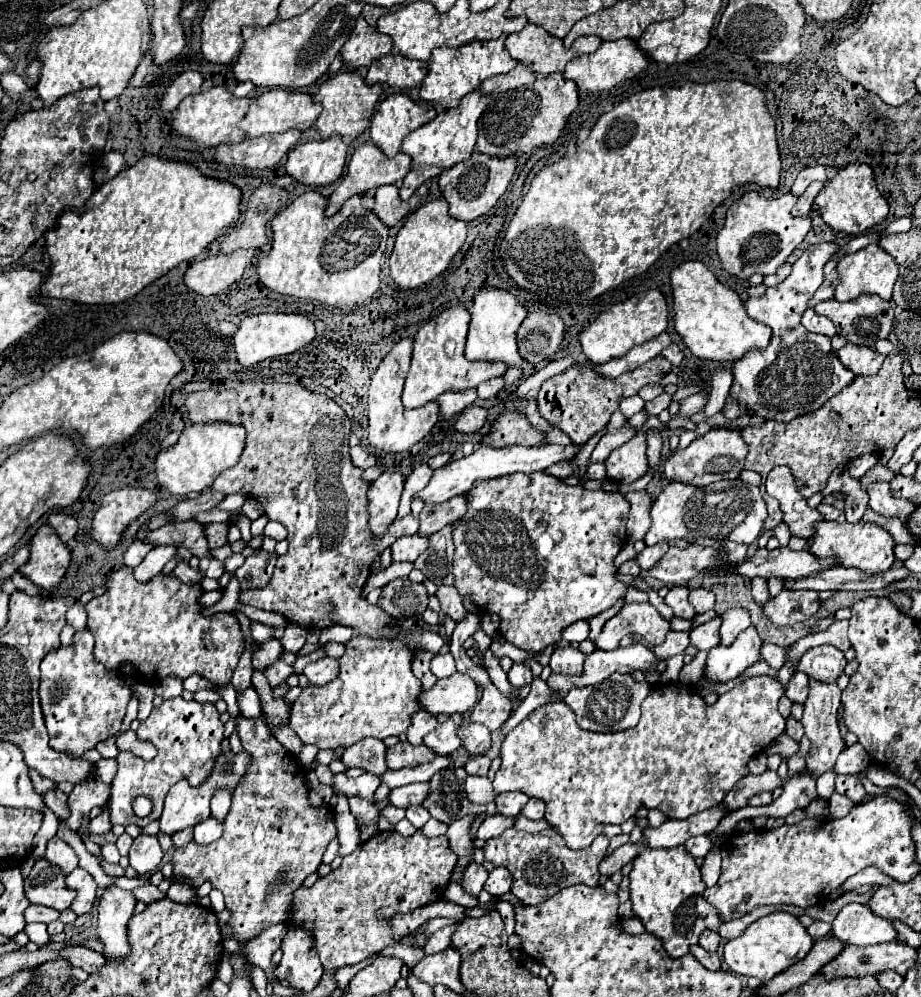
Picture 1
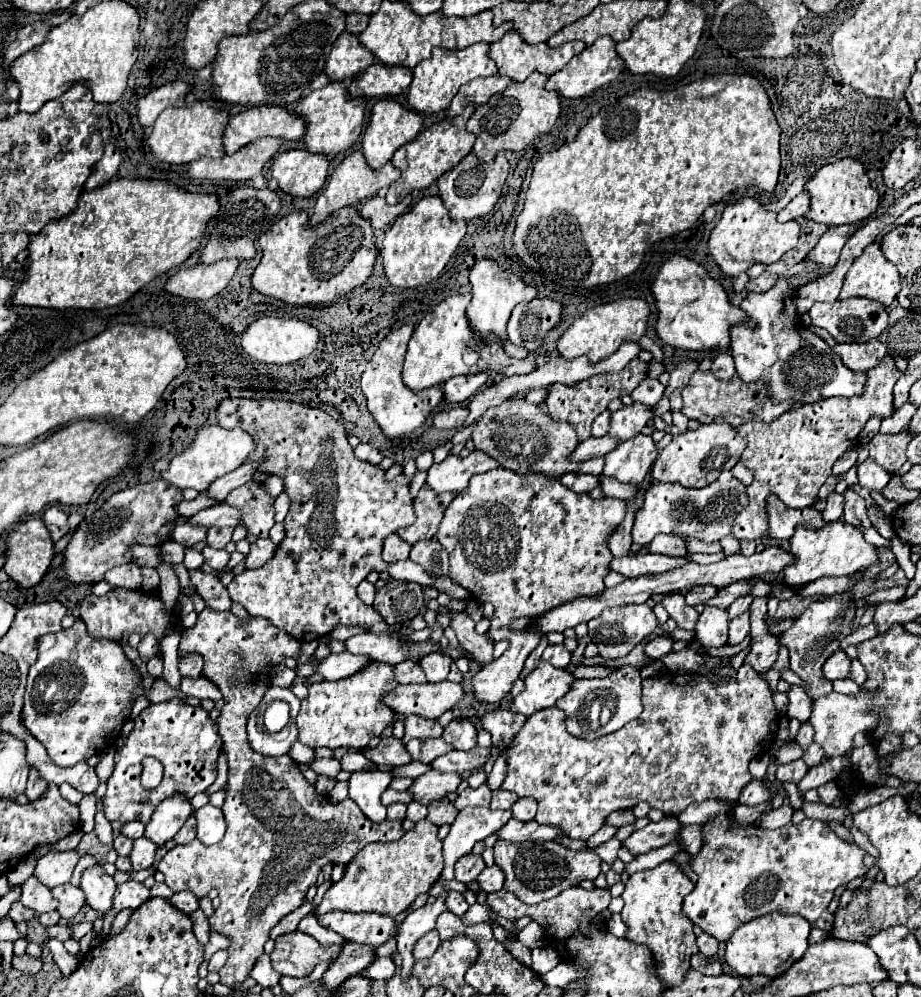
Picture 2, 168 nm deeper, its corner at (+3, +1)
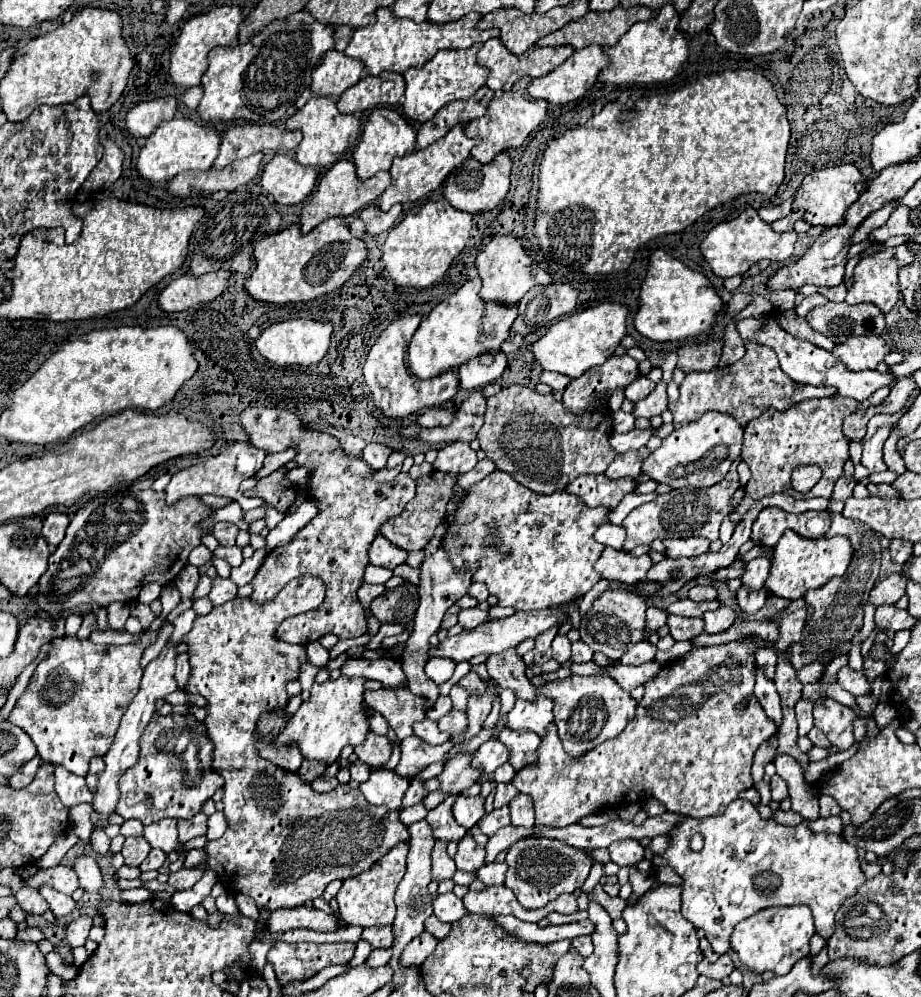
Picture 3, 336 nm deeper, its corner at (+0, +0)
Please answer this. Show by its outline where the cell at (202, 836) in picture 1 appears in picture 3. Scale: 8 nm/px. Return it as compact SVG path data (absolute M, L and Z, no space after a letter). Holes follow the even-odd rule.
M215 812L209 816L209 830L207 830L207 840L217 840L223 836L223 832L227 830L227 820L223 816L223 812Z

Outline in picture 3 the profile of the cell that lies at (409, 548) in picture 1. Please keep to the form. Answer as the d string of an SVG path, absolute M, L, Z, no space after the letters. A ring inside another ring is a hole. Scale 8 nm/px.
M377 536L369 546L369 562L373 566L393 570L395 566L403 564L405 558L407 558L407 552L397 548L397 546L393 546L385 536Z

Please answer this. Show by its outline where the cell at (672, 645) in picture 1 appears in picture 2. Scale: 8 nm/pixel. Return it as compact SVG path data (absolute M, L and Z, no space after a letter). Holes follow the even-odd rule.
M654 637L648 645L646 645L646 655L650 659L662 659L664 655L668 655L672 651L674 639L672 637Z

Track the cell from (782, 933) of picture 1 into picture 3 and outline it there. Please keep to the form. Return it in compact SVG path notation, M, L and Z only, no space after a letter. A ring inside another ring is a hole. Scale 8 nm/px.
M785 906L785 908L765 908L755 916L739 922L731 934L731 948L739 960L753 972L773 972L787 974L795 962L809 954L809 940L815 934L813 916L809 906Z

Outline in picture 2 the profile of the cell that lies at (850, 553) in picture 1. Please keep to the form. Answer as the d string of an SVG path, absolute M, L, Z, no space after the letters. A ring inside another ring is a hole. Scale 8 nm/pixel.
M844 521L826 523L822 529L816 529L816 531L796 527L796 533L792 535L792 541L790 541L790 551L798 557L794 565L784 569L784 581L792 587L812 583L820 577L852 575L852 573L868 569L880 561L876 547L866 543L864 533L860 529L856 529L854 525L844 523Z

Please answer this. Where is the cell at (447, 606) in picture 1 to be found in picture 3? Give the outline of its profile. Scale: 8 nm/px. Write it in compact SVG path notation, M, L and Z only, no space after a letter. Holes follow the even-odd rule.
M507 650L503 654L493 654L487 660L489 678L493 682L497 682L499 688L509 688L509 690L513 690L513 694L519 700L533 702L533 698L537 698L537 696L535 696L535 688L531 686L525 670L527 670L527 666L515 650Z

